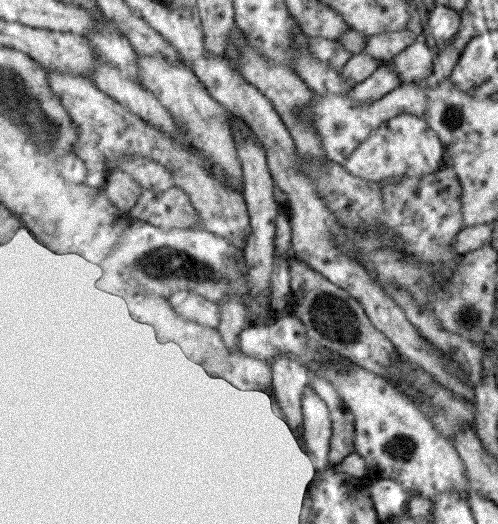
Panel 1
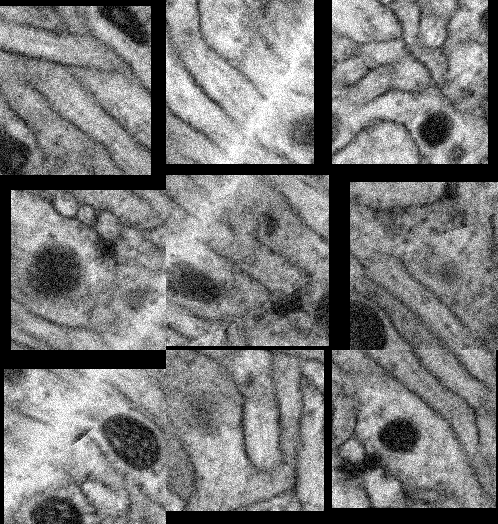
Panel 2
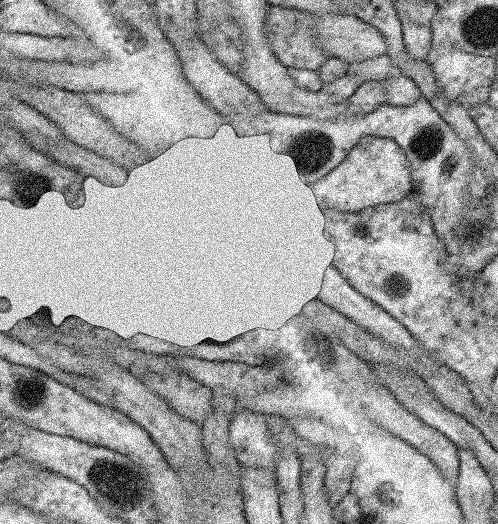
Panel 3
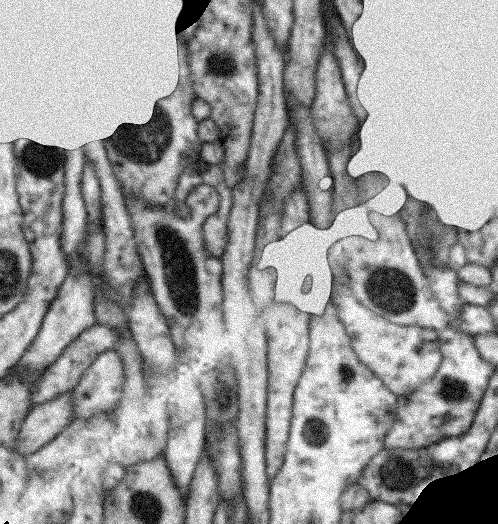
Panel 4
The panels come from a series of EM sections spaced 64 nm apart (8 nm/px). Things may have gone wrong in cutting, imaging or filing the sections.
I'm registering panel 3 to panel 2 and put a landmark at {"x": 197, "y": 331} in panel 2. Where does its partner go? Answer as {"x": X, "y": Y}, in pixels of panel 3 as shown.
{"x": 210, "y": 374}

